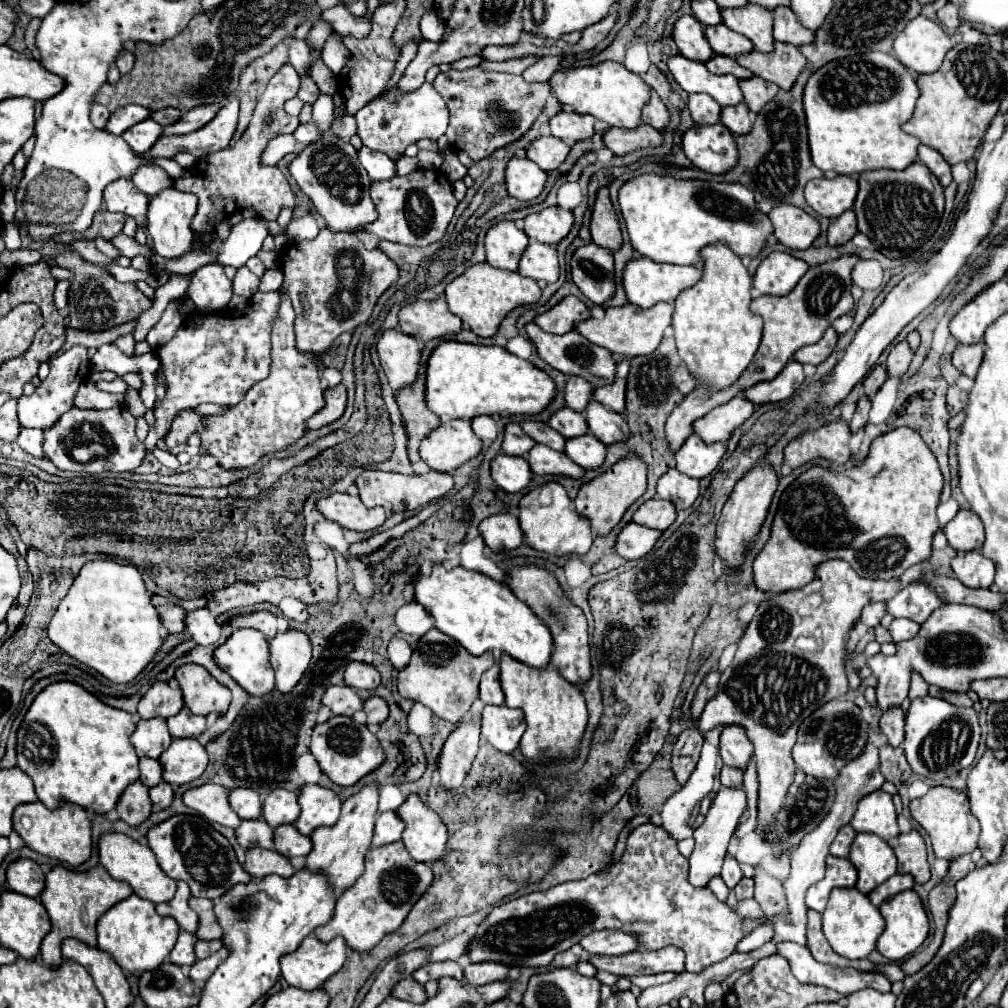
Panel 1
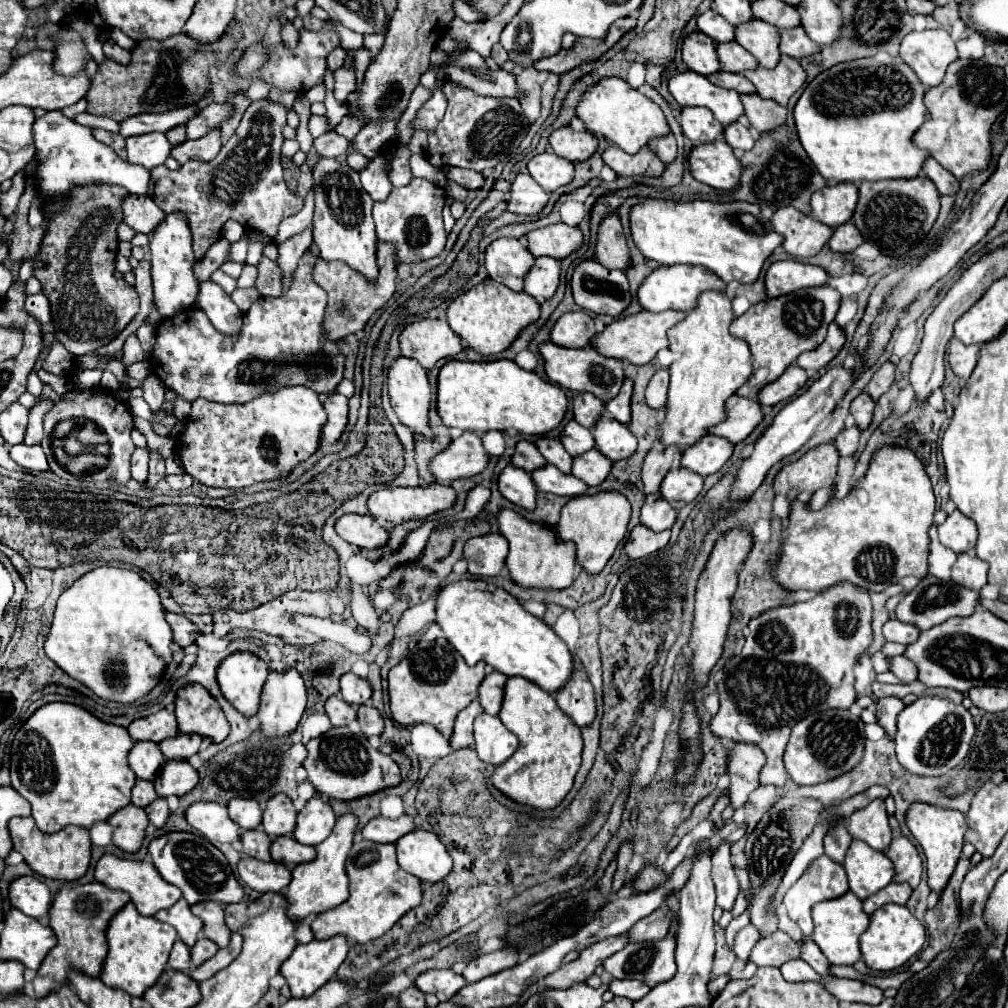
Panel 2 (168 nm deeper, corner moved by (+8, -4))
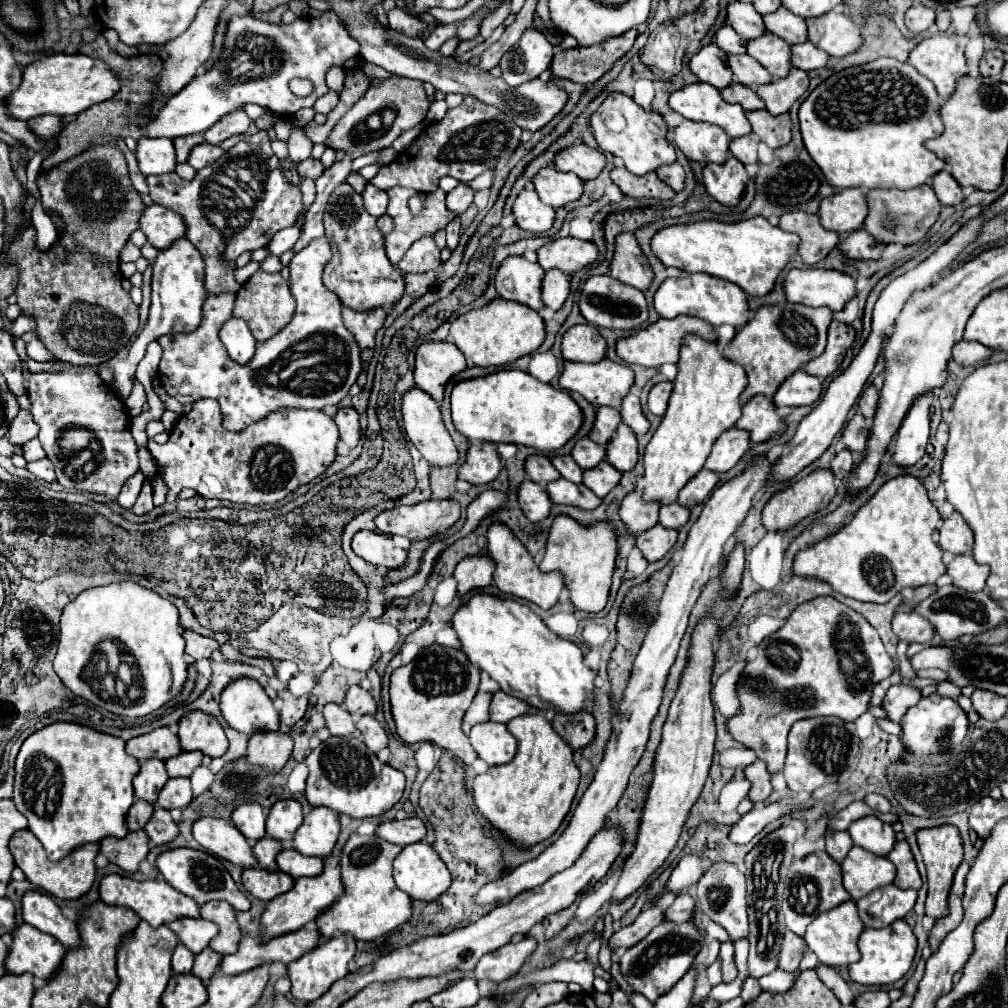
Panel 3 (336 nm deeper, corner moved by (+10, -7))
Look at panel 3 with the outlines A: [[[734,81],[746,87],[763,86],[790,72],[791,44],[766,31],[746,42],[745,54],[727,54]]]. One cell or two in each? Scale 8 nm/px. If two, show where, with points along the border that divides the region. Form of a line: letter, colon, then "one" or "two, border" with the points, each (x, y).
A: two, border (745, 54), (747, 53), (755, 58), (774, 78)

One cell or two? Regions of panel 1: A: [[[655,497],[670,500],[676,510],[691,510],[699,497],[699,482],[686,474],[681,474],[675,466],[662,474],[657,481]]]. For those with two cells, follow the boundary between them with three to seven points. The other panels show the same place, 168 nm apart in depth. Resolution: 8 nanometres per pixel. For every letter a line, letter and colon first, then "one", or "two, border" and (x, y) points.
A: one

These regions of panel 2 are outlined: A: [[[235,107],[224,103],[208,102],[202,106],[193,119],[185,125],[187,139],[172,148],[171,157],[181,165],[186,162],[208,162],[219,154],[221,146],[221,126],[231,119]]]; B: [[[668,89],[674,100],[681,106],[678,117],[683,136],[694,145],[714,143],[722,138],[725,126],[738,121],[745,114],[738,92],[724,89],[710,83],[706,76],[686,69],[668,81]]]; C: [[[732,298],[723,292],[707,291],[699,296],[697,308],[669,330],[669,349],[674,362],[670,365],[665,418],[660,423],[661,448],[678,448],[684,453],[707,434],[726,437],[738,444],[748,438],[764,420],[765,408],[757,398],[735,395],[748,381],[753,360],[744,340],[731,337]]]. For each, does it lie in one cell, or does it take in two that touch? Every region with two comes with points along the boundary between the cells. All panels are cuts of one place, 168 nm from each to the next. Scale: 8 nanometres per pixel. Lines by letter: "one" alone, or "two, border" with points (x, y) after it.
A: two, border (219, 130), (215, 129), (201, 137), (187, 139)
B: two, border (681, 108), (704, 106), (724, 126)
C: two, border (734, 395), (725, 403), (726, 418), (713, 426), (708, 431), (709, 433)

